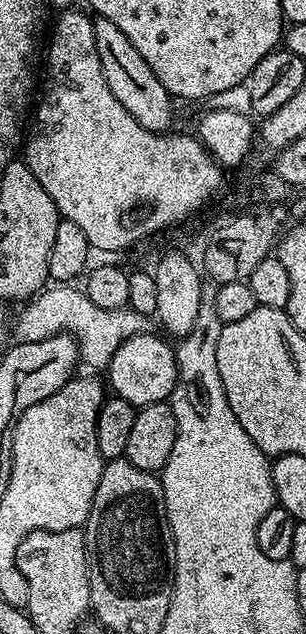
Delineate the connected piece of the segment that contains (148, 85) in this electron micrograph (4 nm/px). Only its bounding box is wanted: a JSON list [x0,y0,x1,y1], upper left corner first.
[92,17,174,133]

